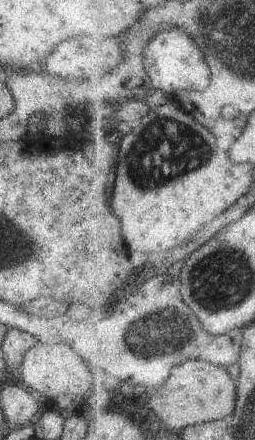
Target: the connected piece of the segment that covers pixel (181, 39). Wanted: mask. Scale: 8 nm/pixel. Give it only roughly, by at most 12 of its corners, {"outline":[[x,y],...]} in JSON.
{"outline":[[177,27],[144,52],[154,89],[172,97],[213,84],[203,51]]}

